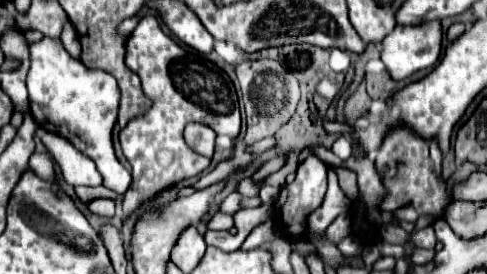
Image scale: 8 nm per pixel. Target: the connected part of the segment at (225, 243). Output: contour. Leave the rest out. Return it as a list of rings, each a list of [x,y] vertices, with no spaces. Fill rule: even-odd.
[[[208,230],[204,234],[204,240],[206,240],[208,246],[220,248],[222,252],[234,252],[244,242],[244,236],[240,236],[240,234],[228,234],[226,230],[222,230],[222,232],[210,232]]]

